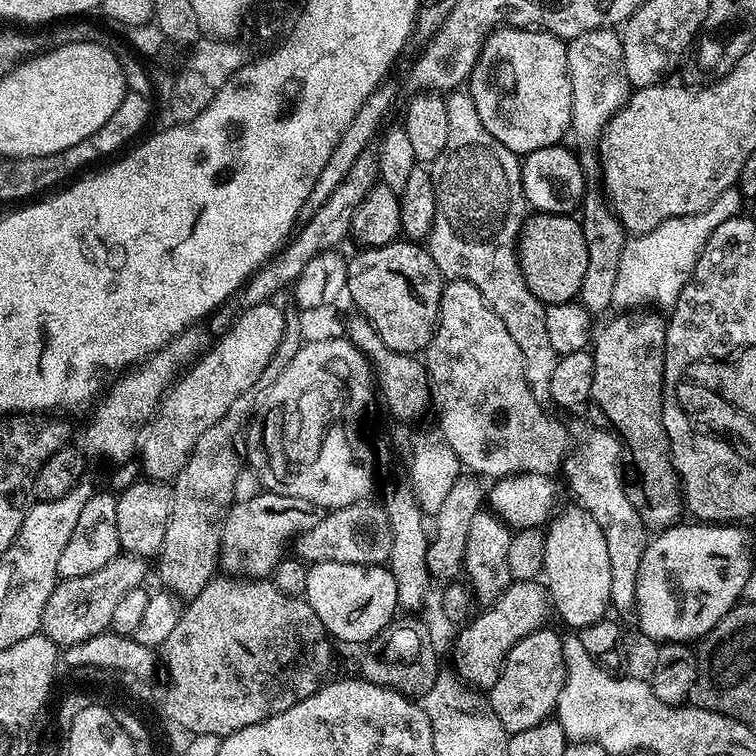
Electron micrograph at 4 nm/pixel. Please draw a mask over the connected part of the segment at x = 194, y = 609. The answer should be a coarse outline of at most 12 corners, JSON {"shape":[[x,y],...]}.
{"shape":[[217,575],[162,646],[192,736],[254,726],[333,675],[307,600]]}

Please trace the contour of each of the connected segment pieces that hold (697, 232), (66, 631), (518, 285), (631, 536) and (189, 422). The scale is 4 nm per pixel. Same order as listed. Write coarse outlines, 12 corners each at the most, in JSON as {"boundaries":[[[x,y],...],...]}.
{"boundaries":[[[727,188],[697,216],[625,239],[613,305],[671,309],[710,234]],[[121,554],[60,580],[40,627],[61,649],[109,631],[118,601],[145,583]],[[449,95],[430,165],[441,277],[478,286],[529,384],[558,359],[518,241],[521,157]],[[592,432],[562,469],[602,526],[615,611],[636,607],[650,529],[624,489],[622,445]],[[276,302],[244,308],[167,389],[138,444],[172,482],[282,342]]]}

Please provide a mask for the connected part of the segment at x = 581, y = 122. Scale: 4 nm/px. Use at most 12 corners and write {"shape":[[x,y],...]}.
{"shape":[[567,41],[572,126],[595,141],[628,101],[624,42]]}

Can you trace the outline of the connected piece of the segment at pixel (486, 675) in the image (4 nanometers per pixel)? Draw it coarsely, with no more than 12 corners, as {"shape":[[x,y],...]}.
{"shape":[[508,585],[459,629],[455,675],[491,690],[506,654],[545,627],[548,589]]}

